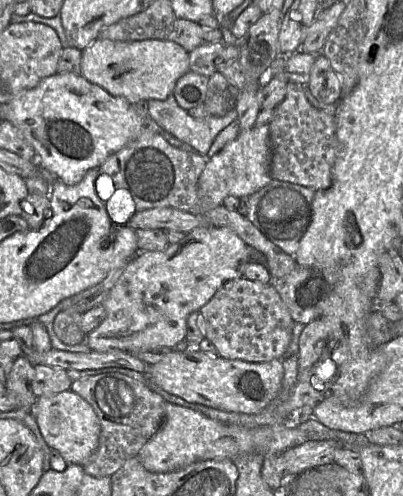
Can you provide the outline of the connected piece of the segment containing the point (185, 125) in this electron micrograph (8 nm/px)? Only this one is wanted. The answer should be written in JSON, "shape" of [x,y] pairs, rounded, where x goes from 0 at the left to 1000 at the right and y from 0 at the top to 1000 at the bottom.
{"shape":[[[429,190],[409,202],[365,204],[370,236],[434,278],[469,290],[486,306],[511,315],[536,274],[591,236],[583,220],[553,236],[484,242],[449,218]]]}

